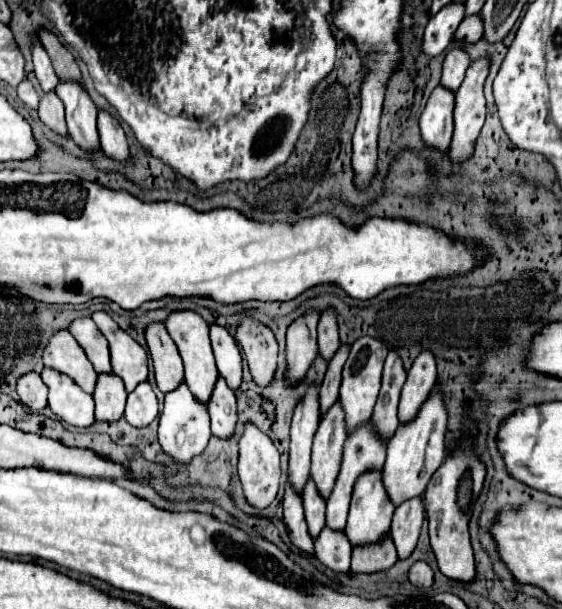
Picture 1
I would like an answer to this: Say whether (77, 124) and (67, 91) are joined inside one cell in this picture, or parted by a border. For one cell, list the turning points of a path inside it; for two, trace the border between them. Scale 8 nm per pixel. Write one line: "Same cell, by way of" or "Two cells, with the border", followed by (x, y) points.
Same cell, by way of (70, 120)

